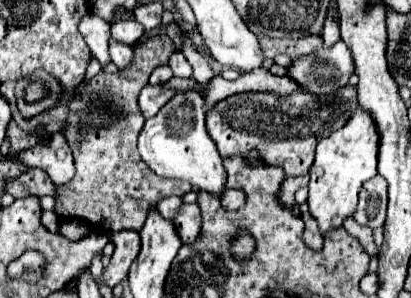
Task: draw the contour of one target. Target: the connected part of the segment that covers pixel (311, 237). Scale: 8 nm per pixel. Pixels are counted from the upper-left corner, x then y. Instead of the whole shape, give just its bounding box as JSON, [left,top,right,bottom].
[302,214,322,250]

